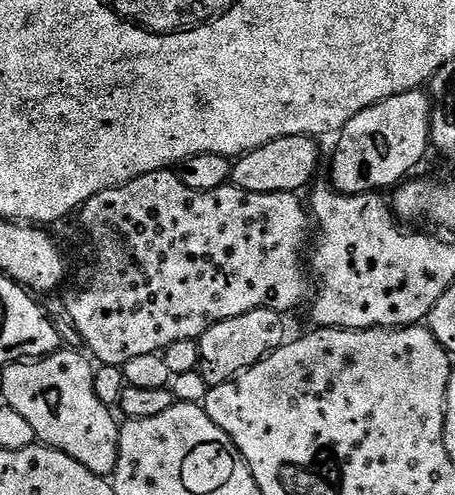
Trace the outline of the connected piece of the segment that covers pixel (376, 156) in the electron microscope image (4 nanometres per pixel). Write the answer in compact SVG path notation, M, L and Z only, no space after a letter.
M424 89L411 92L399 92L399 96L387 96L387 100L379 100L371 108L359 112L355 120L346 124L343 133L336 139L337 151L333 154L333 167L329 174L334 190L341 194L372 194L383 188L392 189L402 183L409 173L430 151L430 120L433 111L432 101Z

